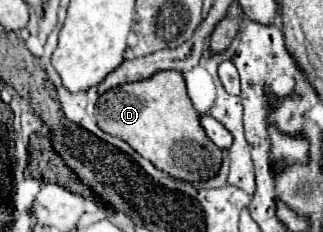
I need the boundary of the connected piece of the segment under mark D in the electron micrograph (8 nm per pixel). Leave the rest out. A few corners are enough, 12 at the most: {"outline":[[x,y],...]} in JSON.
{"outline":[[181,72],[103,92],[97,124],[185,182],[219,174]]}

